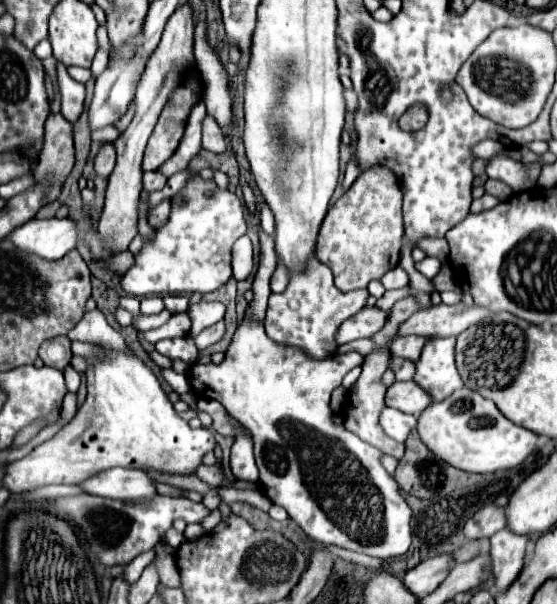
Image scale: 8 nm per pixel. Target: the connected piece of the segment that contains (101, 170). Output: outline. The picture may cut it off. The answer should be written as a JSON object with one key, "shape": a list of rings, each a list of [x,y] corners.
{"shape":[[[114,142],[105,143],[93,160],[96,174],[107,180],[115,167],[116,158]]]}

